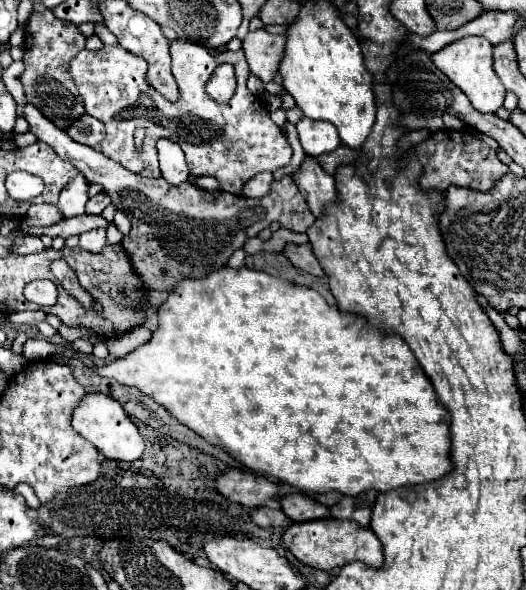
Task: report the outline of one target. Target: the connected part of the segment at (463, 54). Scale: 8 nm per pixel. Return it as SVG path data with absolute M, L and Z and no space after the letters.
M464 37L460 41L454 41L444 49L436 51L432 55L432 61L452 83L456 83L456 87L464 91L464 95L480 113L496 113L502 107L506 97L506 87L502 85L500 77L492 67L494 65L492 45L484 37Z

